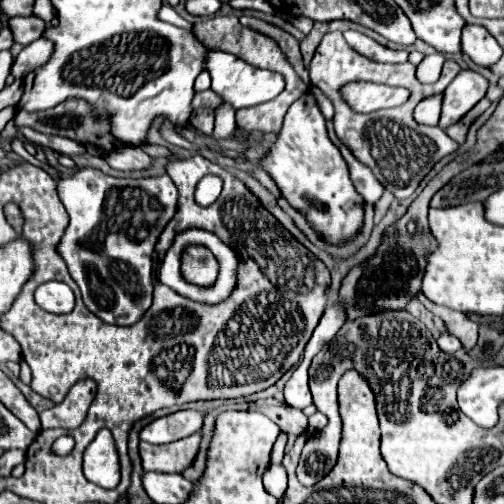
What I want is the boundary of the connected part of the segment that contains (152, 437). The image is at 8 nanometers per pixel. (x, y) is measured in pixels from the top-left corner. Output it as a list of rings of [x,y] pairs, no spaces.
[[[180,410],[164,418],[156,418],[140,432],[140,440],[150,444],[170,444],[198,432],[204,424],[204,412]]]

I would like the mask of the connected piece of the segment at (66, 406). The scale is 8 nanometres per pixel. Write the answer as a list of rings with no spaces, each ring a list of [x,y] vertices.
[[[80,380],[74,384],[62,404],[40,412],[42,428],[78,428],[88,412],[88,402],[94,400],[96,384],[92,380]]]

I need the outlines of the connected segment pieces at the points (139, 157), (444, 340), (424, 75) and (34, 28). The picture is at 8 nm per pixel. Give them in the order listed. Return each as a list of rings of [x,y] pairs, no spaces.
[[[126,146],[122,152],[112,152],[106,156],[106,162],[114,170],[146,170],[152,166],[152,158],[140,146]]]
[[[444,332],[444,334],[438,338],[438,346],[440,346],[440,350],[444,350],[444,352],[456,352],[456,350],[460,350],[460,340],[458,340],[456,336]]]
[[[436,52],[432,56],[426,56],[420,64],[418,64],[418,80],[420,82],[436,82],[438,76],[440,76],[440,70],[442,70],[442,64],[444,64],[446,56]]]
[[[14,16],[10,20],[10,28],[12,28],[14,36],[16,36],[16,42],[22,44],[22,46],[28,46],[30,42],[38,40],[44,34],[46,22],[42,18],[38,18],[38,16],[28,16],[28,18]]]

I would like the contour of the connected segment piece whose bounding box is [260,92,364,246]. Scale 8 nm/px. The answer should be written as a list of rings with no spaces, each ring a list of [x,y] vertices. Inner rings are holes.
[[[310,92],[288,108],[282,130],[270,144],[268,152],[260,158],[260,166],[276,182],[288,204],[296,208],[328,244],[342,246],[362,230],[364,200],[356,192],[348,164],[338,146],[330,140],[326,120],[316,108]]]

